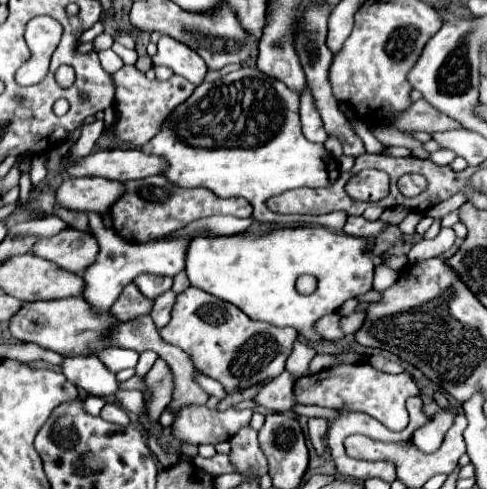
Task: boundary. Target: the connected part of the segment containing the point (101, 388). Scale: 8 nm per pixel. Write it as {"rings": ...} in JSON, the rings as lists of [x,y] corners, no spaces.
{"rings":[[[63,355],[61,373],[65,373],[73,385],[97,397],[113,395],[119,385],[115,375],[93,355]]]}

